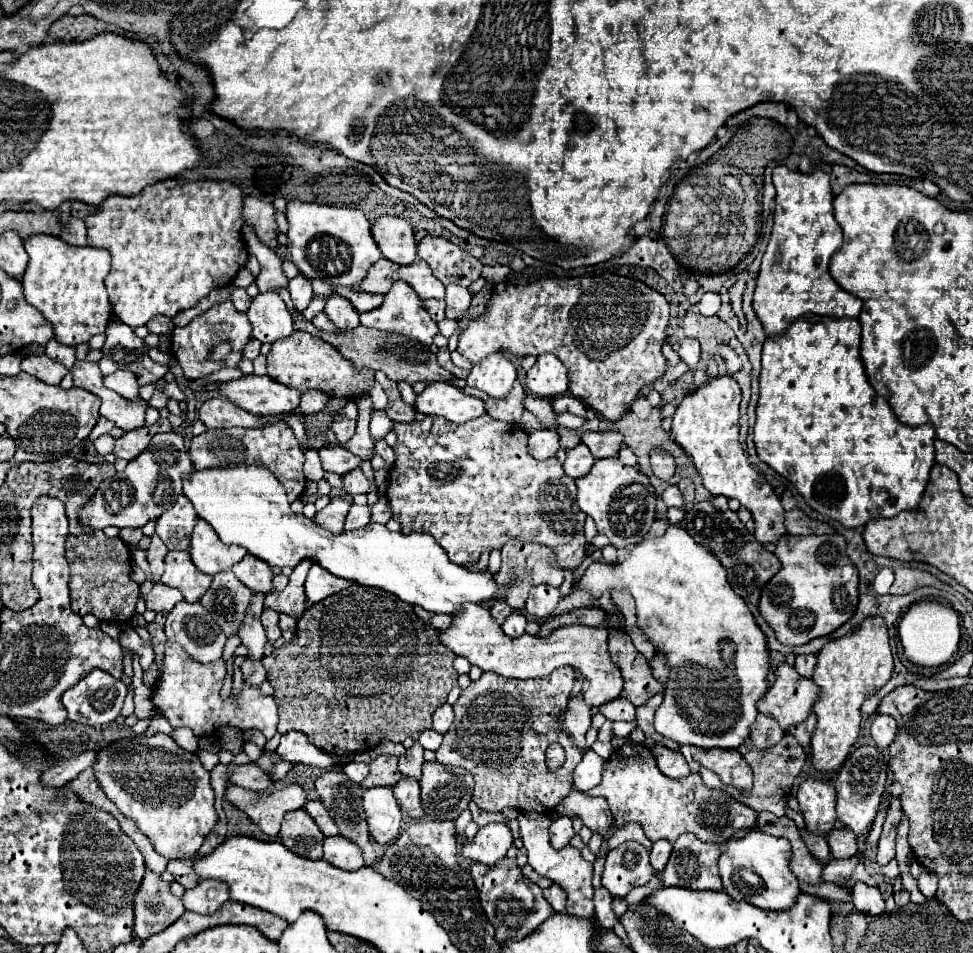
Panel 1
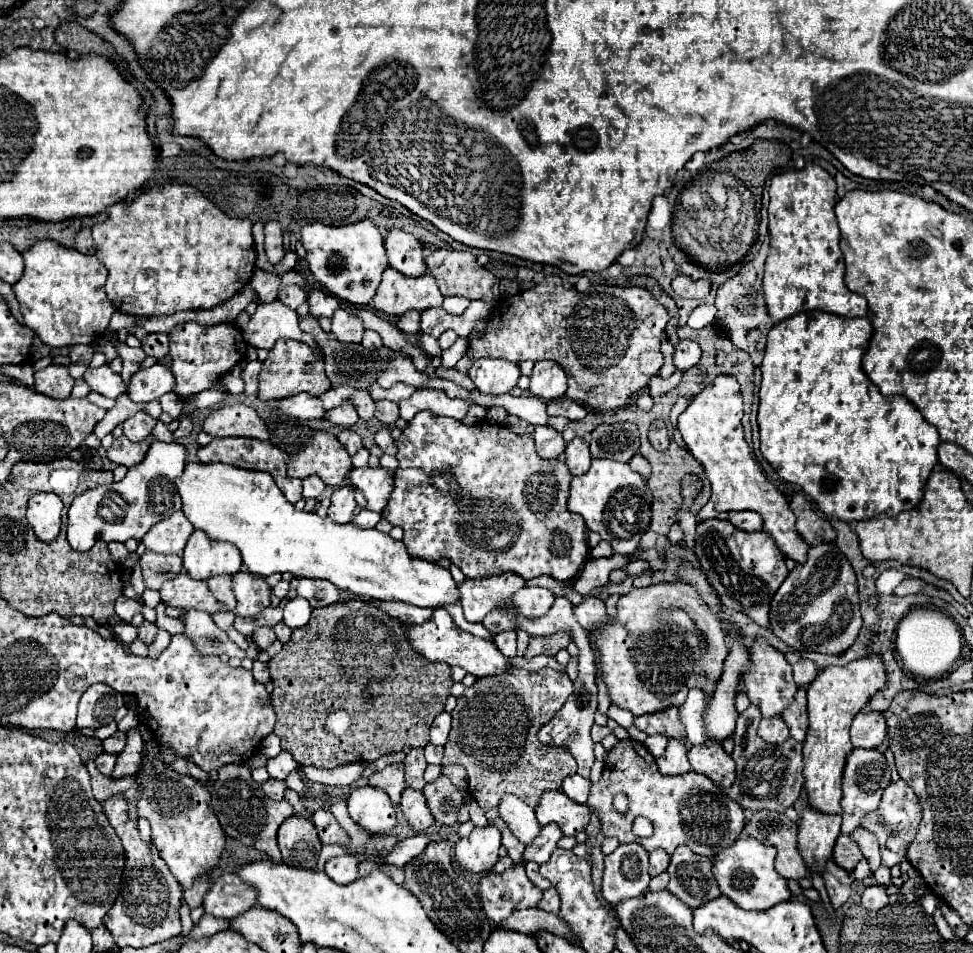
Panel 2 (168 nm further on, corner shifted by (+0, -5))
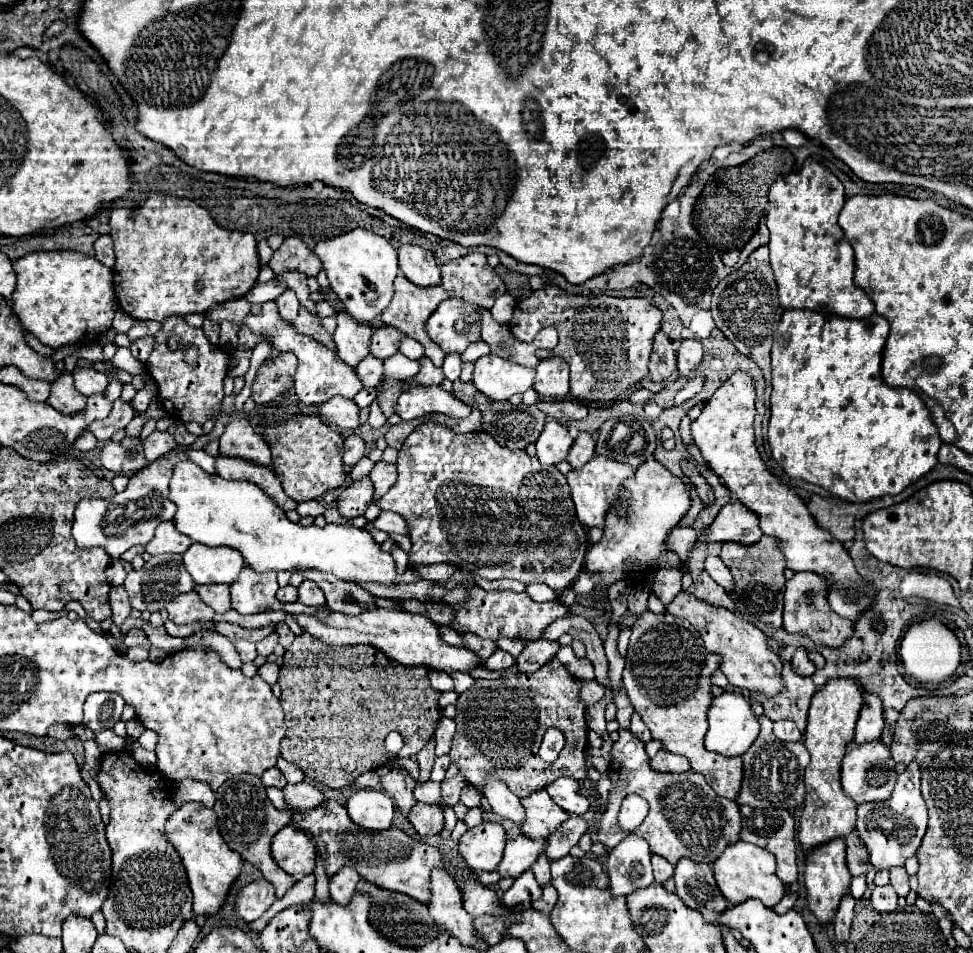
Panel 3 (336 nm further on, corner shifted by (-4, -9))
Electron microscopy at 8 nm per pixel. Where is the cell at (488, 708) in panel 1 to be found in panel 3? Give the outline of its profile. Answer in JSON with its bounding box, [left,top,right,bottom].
[449,658,587,798]

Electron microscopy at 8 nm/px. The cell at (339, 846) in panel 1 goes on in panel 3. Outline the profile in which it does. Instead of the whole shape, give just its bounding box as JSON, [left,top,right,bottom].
[329,866,359,906]

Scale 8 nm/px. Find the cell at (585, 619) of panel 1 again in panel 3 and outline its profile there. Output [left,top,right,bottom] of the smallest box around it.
[515,638,561,672]

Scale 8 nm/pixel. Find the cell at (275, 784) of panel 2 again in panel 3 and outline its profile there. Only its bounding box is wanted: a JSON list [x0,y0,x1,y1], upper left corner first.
[283,782,325,812]

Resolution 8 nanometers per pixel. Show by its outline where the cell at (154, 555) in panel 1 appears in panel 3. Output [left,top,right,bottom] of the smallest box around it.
[125,554,195,612]

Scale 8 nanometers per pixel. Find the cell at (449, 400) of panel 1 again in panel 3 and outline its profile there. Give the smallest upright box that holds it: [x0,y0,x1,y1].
[395,382,471,420]

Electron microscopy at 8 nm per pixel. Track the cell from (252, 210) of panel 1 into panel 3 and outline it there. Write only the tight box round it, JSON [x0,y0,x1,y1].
[269,238,323,276]

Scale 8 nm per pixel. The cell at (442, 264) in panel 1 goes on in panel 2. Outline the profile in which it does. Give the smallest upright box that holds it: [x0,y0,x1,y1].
[425,248,499,304]

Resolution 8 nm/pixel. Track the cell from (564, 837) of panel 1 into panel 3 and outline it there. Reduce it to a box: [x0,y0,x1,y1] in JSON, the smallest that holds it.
[497,834,547,878]

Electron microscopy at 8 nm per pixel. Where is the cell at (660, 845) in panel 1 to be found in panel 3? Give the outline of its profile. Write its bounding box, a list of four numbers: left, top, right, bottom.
[653,854,673,882]

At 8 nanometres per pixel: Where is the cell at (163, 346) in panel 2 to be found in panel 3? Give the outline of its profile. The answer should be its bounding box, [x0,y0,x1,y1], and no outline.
[129,336,153,362]

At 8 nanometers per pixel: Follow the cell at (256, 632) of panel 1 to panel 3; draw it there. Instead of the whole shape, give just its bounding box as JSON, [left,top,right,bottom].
[231,566,283,614]

